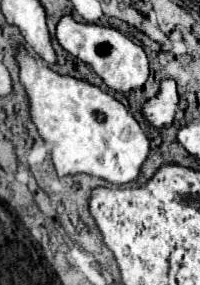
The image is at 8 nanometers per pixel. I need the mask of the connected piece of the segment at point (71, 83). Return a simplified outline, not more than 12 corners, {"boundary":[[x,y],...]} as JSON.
{"boundary":[[16,58],[58,176],[138,180],[150,140],[98,86]]}

